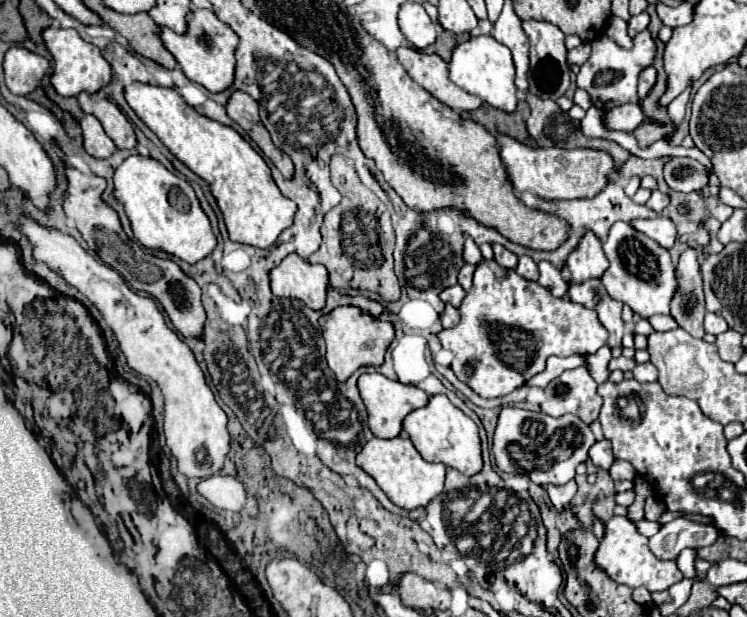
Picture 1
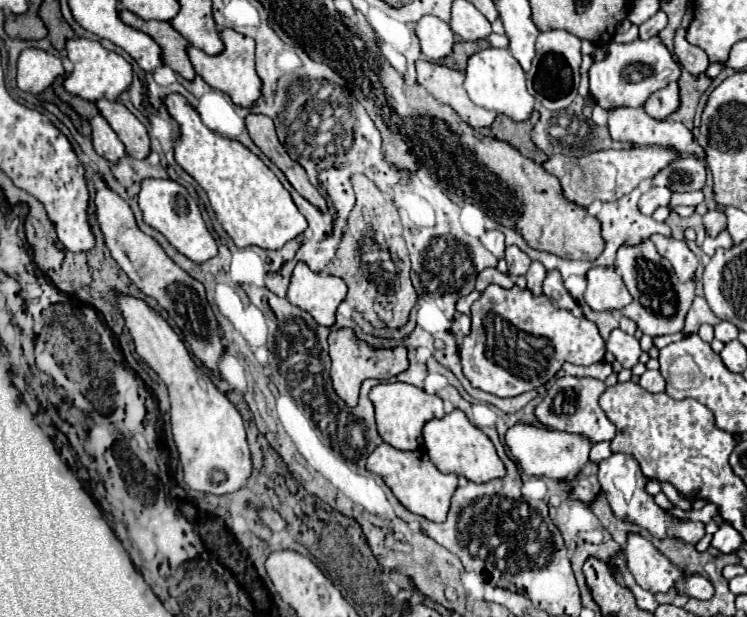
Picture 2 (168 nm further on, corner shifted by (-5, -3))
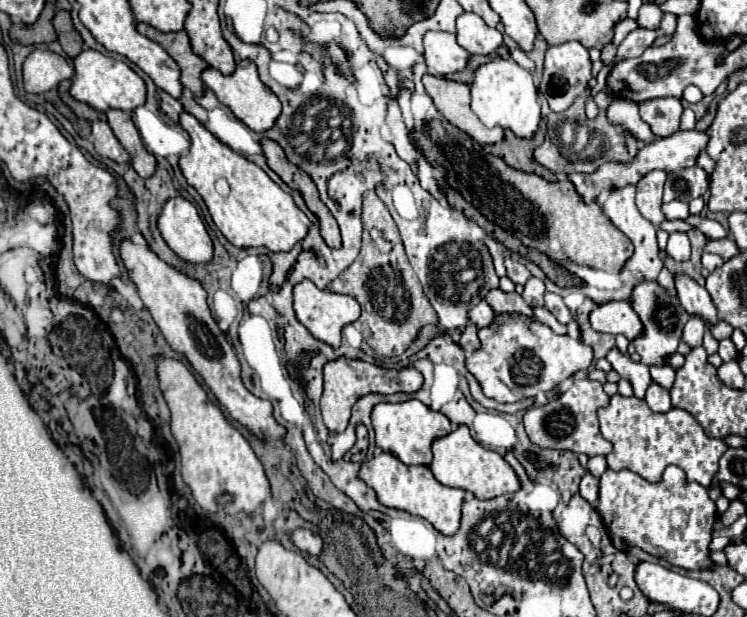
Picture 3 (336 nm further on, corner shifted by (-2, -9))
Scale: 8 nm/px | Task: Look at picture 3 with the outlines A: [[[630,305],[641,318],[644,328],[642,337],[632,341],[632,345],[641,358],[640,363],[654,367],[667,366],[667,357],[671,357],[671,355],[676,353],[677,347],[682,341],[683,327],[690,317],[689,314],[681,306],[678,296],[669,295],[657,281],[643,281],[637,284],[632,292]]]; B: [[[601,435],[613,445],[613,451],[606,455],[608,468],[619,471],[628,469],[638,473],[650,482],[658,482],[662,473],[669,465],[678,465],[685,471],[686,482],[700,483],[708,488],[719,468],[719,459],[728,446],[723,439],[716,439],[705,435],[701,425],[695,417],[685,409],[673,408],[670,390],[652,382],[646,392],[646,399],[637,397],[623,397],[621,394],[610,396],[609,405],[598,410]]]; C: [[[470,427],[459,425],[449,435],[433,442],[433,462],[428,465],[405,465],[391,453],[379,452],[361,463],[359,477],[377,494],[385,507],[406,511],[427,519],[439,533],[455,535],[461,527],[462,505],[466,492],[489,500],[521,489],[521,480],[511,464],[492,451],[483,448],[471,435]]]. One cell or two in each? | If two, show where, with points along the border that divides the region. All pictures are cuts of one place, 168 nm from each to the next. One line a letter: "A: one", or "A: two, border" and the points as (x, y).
A: one
B: two, border (643, 400), (654, 412), (664, 412), (674, 408)
C: two, border (428, 465), (432, 474), (442, 484), (461, 488), (465, 492)

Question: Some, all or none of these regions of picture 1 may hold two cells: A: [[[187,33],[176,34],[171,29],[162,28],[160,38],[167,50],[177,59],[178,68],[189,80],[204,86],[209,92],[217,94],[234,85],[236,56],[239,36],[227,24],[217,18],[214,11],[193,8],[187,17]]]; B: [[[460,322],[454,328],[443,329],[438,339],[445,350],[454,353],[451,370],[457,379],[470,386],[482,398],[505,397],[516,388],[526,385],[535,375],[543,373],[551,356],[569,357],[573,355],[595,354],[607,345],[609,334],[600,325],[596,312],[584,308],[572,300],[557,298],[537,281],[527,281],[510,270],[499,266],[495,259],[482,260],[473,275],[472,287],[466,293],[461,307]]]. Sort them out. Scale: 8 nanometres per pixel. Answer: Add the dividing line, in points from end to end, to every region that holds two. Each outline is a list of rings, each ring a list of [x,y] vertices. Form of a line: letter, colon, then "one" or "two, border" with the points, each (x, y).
A: one
B: one

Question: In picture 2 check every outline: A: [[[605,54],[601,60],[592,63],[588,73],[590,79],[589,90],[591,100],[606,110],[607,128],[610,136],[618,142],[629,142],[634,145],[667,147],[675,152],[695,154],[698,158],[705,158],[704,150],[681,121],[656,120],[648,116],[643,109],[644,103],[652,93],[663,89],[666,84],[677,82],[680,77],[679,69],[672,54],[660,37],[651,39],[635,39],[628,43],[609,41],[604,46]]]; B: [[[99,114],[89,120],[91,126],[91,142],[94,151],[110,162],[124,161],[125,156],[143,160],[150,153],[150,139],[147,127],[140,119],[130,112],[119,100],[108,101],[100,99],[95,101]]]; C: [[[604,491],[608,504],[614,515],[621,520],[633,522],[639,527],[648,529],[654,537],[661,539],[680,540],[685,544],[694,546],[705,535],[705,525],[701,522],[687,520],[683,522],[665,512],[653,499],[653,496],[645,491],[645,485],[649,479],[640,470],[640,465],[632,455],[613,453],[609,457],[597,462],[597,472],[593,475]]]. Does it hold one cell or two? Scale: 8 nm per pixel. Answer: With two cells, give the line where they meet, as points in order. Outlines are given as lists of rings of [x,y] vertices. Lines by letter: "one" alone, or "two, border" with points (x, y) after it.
A: two, border (642, 107), (620, 106), (606, 111)
B: two, border (98, 114), (107, 122), (119, 138), (127, 155)
C: one

